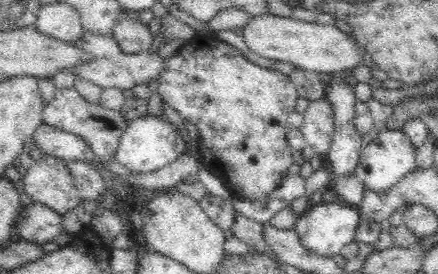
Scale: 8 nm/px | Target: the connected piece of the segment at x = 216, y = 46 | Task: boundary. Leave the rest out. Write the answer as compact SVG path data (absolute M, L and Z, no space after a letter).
M196 35L190 41L185 41L175 56L166 59L166 68L160 72L157 88L158 97L174 108L184 121L194 124L199 130L202 166L220 178L233 196L258 199L272 192L280 178L287 174L294 162L293 149L286 141L286 134L291 130L288 117L294 112L299 97L289 76L253 64L238 49L218 36Z

